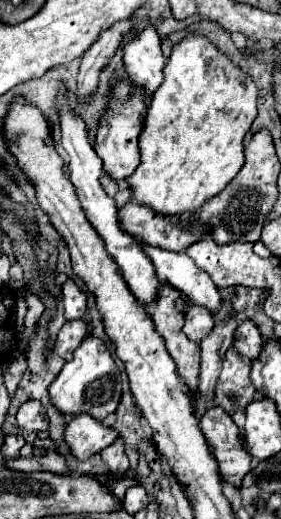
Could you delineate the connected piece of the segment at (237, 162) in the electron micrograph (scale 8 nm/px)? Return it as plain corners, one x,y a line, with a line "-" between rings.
187,35
173,47
163,73
165,79
153,93
143,121
143,131
139,135
141,163
125,181
129,185
131,199
139,205
151,207
159,215
181,215
185,211
195,213
205,205
205,201
221,193
243,165
243,139
257,117
257,87
249,75
199,35

